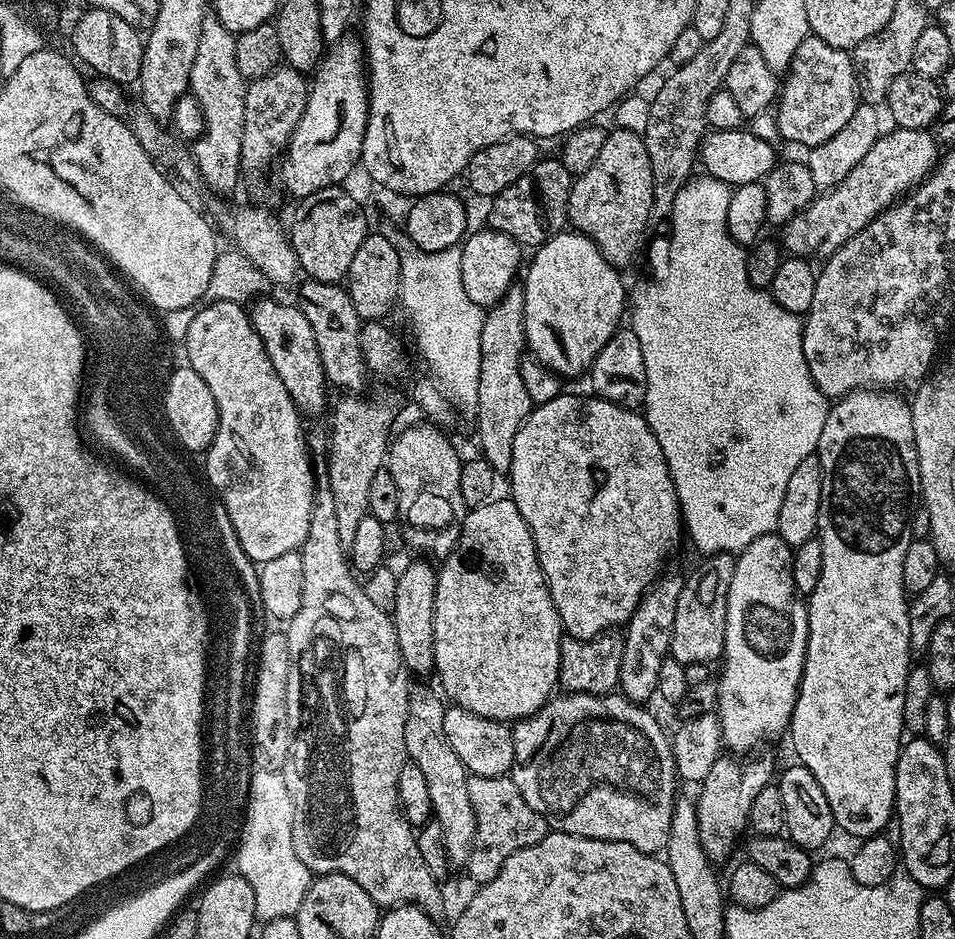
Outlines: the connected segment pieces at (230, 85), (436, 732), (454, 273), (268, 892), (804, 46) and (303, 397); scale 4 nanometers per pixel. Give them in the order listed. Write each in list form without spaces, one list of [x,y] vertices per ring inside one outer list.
[[[215,14],[205,15],[202,22],[202,34],[198,38],[198,55],[194,58],[194,70],[190,70],[190,93],[198,100],[204,119],[204,132],[191,145],[196,157],[196,168],[200,171],[200,180],[208,183],[216,192],[232,192],[242,177],[240,155],[242,154],[242,122],[246,119],[246,81],[238,70],[238,58],[234,58],[237,33],[226,30],[218,22]]]
[[[413,691],[408,697],[408,713],[406,714],[406,750],[407,759],[422,775],[426,777],[426,787],[430,790],[432,814],[442,826],[442,838],[446,846],[449,865],[467,865],[470,850],[476,833],[474,806],[470,806],[468,793],[468,777],[470,773],[462,766],[458,754],[450,750],[450,742],[446,742],[446,730],[442,730],[442,718],[446,707],[445,701],[432,692]]]
[[[365,203],[363,205],[364,209],[364,217],[366,218],[366,222],[368,223],[369,229],[373,233],[379,234],[387,238],[387,240],[392,243],[395,249],[398,250],[398,262],[399,262],[399,278],[400,278],[400,302],[408,314],[408,318],[410,320],[410,324],[412,326],[412,334],[414,336],[414,340],[423,356],[426,360],[427,364],[430,366],[432,372],[431,375],[435,378],[436,382],[441,387],[441,392],[445,397],[453,404],[453,407],[459,413],[468,414],[468,416],[475,415],[477,410],[477,402],[478,402],[478,379],[481,378],[481,336],[482,336],[482,322],[484,321],[484,313],[485,309],[478,307],[476,303],[471,301],[470,296],[466,294],[466,288],[462,283],[462,268],[461,268],[461,250],[458,246],[447,247],[446,250],[438,250],[438,251],[424,251],[420,247],[415,246],[413,240],[410,239],[407,232],[403,230],[401,225],[396,224],[396,227],[391,224],[390,221],[384,220],[384,216],[379,212],[378,209],[375,208],[372,204]]]
[[[259,772],[251,776],[247,811],[234,857],[240,867],[237,868],[239,876],[246,878],[250,890],[254,890],[257,921],[295,917],[302,906],[302,898],[306,898],[306,890],[313,882],[314,873],[302,866],[302,858],[294,854],[293,834],[294,798],[290,798],[284,775]]]
[[[808,35],[800,43],[798,50],[794,50],[794,58],[788,63],[786,75],[778,88],[778,107],[775,109],[777,130],[790,143],[805,144],[804,148],[809,150],[834,137],[834,134],[853,117],[857,105],[856,71],[851,55],[843,48],[835,48],[814,35]]]
[[[260,298],[251,305],[252,325],[260,338],[274,370],[278,370],[278,378],[282,378],[282,386],[290,394],[290,398],[305,417],[316,416],[324,407],[329,407],[328,376],[322,366],[322,354],[318,354],[318,342],[314,342],[314,330],[310,322],[306,322],[306,314],[295,303],[283,304],[280,300]]]

